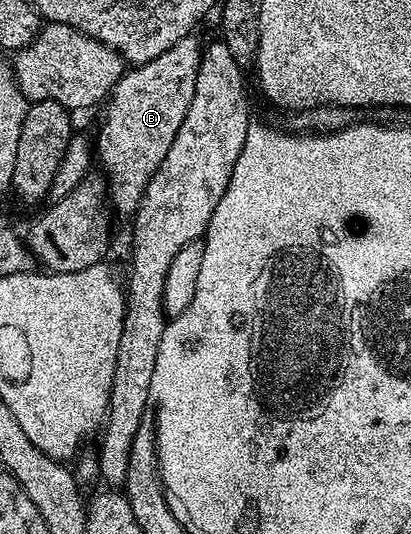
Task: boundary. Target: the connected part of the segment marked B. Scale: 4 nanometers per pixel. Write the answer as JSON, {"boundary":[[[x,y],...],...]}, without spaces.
{"boundary":[[[188,36],[177,40],[177,44],[173,44],[173,48],[169,48],[169,52],[161,52],[161,56],[157,56],[157,60],[149,60],[143,66],[135,66],[128,69],[124,73],[122,80],[120,80],[111,91],[109,97],[106,99],[105,107],[107,111],[103,114],[103,123],[99,126],[99,139],[94,139],[93,146],[97,151],[97,162],[103,165],[102,173],[105,175],[106,185],[109,187],[109,202],[112,207],[114,205],[121,213],[127,216],[134,215],[139,208],[139,201],[143,199],[145,188],[149,184],[149,180],[153,176],[153,172],[157,172],[157,168],[161,164],[161,160],[165,160],[165,156],[169,153],[170,146],[173,145],[173,136],[177,136],[177,128],[181,128],[181,120],[185,120],[185,112],[189,112],[189,104],[193,104],[193,88],[197,84],[197,68],[199,61],[203,55],[203,46],[201,42],[195,39],[195,36]]]}

